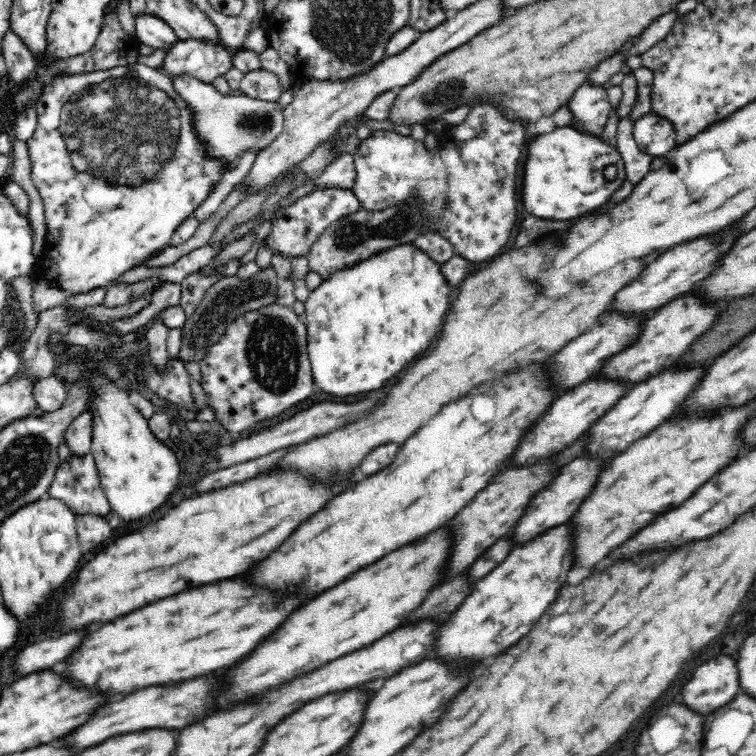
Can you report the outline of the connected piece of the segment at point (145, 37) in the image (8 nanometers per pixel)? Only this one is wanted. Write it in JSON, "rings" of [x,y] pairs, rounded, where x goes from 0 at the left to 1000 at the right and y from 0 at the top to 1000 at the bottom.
{"rings":[[[200,19],[176,20],[179,46],[187,57],[196,58],[206,66],[217,63],[225,66],[235,53],[229,37],[217,25]]]}

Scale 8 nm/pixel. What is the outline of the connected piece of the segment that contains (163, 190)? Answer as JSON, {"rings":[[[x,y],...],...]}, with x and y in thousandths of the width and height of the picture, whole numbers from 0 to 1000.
{"rings":[[[189,83],[175,87],[155,87],[143,93],[116,93],[111,98],[82,101],[74,103],[69,111],[58,116],[58,124],[48,135],[49,165],[42,181],[36,185],[40,212],[42,214],[42,237],[48,250],[58,267],[61,294],[60,339],[50,339],[48,358],[40,365],[41,370],[61,368],[63,373],[85,386],[95,389],[112,388],[123,381],[142,377],[157,362],[180,352],[187,352],[188,345],[205,339],[217,328],[224,327],[229,308],[238,296],[257,284],[262,274],[269,270],[292,241],[300,225],[298,214],[291,208],[278,205],[275,192],[265,184],[259,173],[259,157],[254,142],[246,138],[243,128],[233,120],[225,99],[220,91],[204,91]]]}

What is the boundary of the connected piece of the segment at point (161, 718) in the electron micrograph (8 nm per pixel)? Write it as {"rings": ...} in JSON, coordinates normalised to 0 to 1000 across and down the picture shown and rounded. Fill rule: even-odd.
{"rings":[[[275,894],[275,897],[254,899],[246,905],[235,905],[235,907],[209,907],[198,913],[185,913],[183,918],[161,923],[159,929],[146,929],[140,934],[132,934],[111,958],[103,960],[103,966],[95,966],[93,971],[86,971],[75,980],[81,984],[81,989],[107,996],[159,971],[172,971],[172,968],[201,963],[241,964],[270,950],[275,939],[283,934],[282,915],[290,907],[286,905],[280,907],[280,902],[283,902],[283,894]]]}

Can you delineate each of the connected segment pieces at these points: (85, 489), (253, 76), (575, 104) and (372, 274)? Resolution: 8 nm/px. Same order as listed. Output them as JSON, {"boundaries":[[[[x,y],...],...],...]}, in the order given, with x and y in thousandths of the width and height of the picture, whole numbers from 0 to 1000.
{"boundaries":[[[[120,598],[111,603],[94,602],[87,611],[82,611],[62,656],[85,663],[98,680],[122,679],[140,684],[147,676]]],[[[348,90],[323,98],[317,118],[327,127],[349,135],[368,135],[376,124],[376,111],[370,103]]],[[[775,108],[759,122],[751,140],[762,152],[767,172],[791,181],[811,143],[804,134],[803,114]]],[[[537,321],[511,329],[508,333],[497,336],[497,339],[492,337],[487,344],[476,345],[464,353],[444,358],[433,369],[427,369],[425,376],[414,385],[409,385],[401,422],[406,434],[406,467],[411,479],[411,493],[414,495],[415,509],[421,516],[442,519],[447,524],[489,519],[489,516],[497,516],[497,513],[508,511],[516,500],[521,500],[524,495],[537,489],[561,463],[566,463],[569,452],[574,450],[574,444],[579,444],[582,431],[587,429],[590,410],[595,407],[595,399],[593,399],[595,381],[590,381],[590,368],[587,370],[585,368],[587,368],[587,361],[583,358],[582,348],[577,347],[550,324]]]]}

